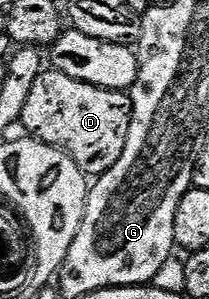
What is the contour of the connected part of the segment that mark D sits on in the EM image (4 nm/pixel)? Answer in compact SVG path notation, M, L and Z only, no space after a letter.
M50 68L32 84L20 122L31 130L29 133L35 139L66 151L85 175L101 176L120 160L133 117L134 105L129 93L90 86Z

